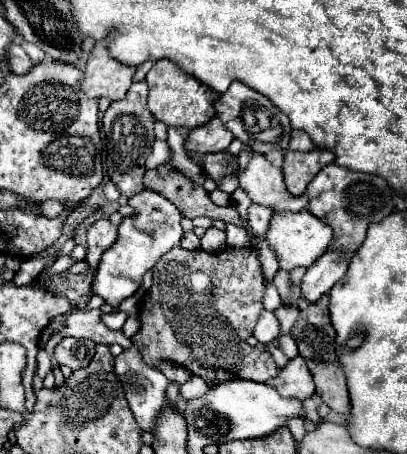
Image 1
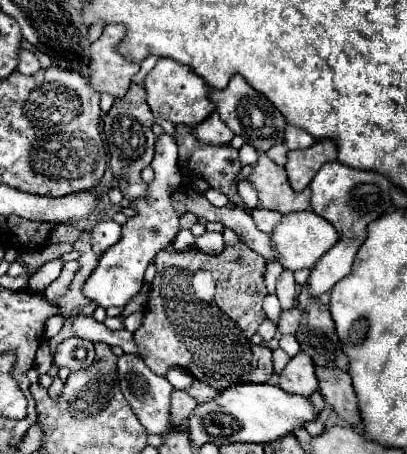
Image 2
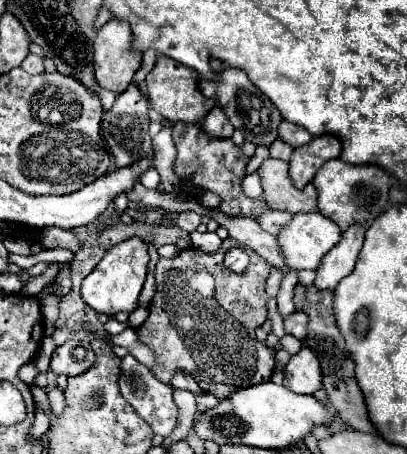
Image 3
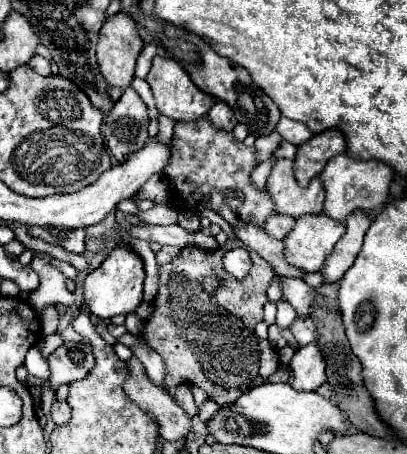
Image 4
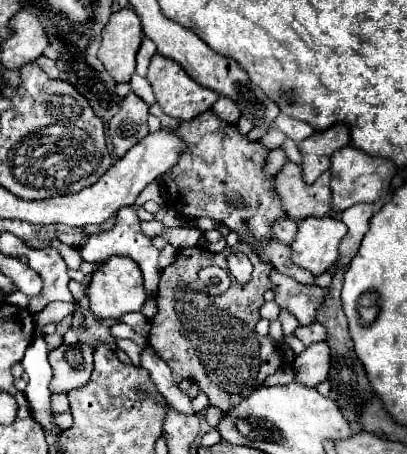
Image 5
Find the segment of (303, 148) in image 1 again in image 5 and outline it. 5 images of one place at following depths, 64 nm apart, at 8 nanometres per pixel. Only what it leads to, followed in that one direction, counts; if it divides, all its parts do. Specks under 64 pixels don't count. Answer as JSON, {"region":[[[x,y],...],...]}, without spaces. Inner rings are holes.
{"region":[[[280,114],[276,120],[274,120],[274,126],[284,132],[288,138],[292,138],[294,142],[302,142],[304,138],[308,138],[310,134],[314,134],[312,126],[306,124],[306,122],[300,122],[300,120],[294,120],[286,114]]]}

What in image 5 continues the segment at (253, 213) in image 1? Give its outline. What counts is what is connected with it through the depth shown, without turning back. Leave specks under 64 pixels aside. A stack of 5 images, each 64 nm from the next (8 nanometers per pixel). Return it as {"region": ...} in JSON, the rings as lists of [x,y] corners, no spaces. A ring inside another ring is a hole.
{"region":[[[290,218],[288,220],[278,220],[274,226],[272,226],[272,234],[276,240],[284,242],[284,244],[292,244],[294,238],[296,238],[296,232],[298,232],[298,226],[296,222],[292,222]]]}

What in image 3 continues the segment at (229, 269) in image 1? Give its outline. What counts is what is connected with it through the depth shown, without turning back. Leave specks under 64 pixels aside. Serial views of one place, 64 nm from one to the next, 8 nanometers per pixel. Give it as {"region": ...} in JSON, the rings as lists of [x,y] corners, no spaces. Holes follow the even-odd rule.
{"region":[[[226,238],[214,254],[184,248],[176,258],[160,258],[154,270],[156,294],[150,302],[150,316],[136,330],[140,342],[152,348],[160,360],[156,378],[170,384],[176,372],[192,374],[196,384],[218,400],[270,380],[276,366],[274,350],[256,340],[254,332],[248,332],[266,320],[268,296],[264,286],[272,266],[250,248],[244,248],[250,256],[250,266],[240,276],[230,272],[224,268],[224,254],[234,246],[242,248],[234,238]]]}

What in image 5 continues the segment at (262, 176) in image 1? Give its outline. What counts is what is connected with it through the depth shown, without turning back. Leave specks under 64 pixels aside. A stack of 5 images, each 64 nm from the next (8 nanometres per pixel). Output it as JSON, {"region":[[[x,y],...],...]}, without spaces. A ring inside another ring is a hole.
{"region":[[[286,162],[276,174],[276,190],[288,216],[296,222],[308,216],[326,216],[332,208],[330,180],[332,174],[324,172],[314,184],[306,184],[302,178],[302,168],[294,162]]]}

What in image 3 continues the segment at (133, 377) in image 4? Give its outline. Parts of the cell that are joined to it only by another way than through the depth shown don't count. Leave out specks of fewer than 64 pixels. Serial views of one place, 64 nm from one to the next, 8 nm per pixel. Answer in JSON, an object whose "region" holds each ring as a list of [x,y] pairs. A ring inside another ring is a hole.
{"region":[[[128,354],[121,359],[121,376],[119,380],[122,396],[134,406],[134,410],[150,424],[154,434],[160,434],[168,438],[174,428],[178,426],[178,406],[172,400],[172,388],[164,382],[160,382],[148,368],[138,362],[132,355]]]}

